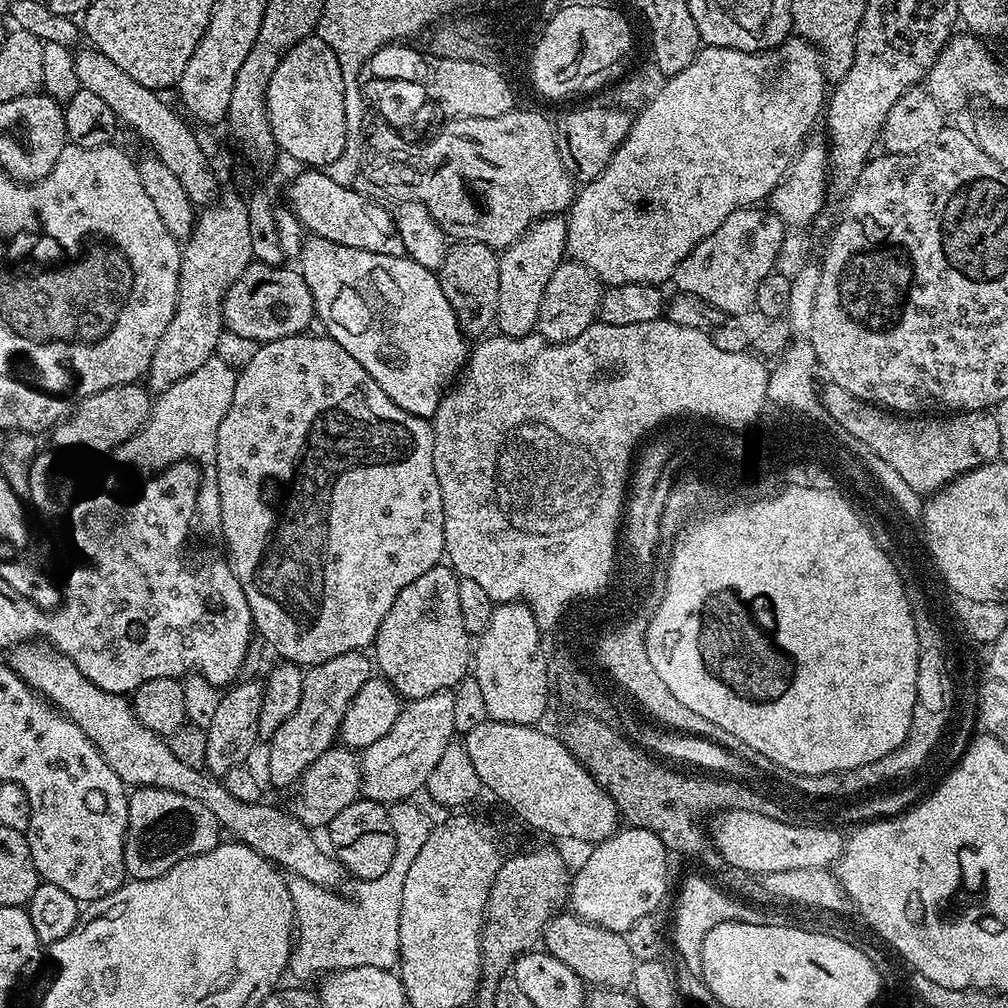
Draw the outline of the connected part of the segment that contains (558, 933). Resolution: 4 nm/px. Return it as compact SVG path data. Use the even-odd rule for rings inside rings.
M568 910L555 916L545 926L542 948L554 958L558 958L558 962L570 966L570 970L574 970L574 974L578 974L578 978L593 989L627 989L632 983L638 963L634 953L630 951L630 942L625 933L606 930L597 924L574 918L573 913Z

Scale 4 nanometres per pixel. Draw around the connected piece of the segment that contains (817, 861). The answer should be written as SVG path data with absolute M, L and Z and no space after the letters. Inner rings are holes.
M741 808L725 810L715 817L710 824L710 840L720 851L720 856L732 868L740 872L777 872L778 870L814 870L815 868L831 869L844 855L845 837L839 836L840 832L835 827L817 826L815 824L787 824L776 821L774 818L763 816L761 812L747 812Z

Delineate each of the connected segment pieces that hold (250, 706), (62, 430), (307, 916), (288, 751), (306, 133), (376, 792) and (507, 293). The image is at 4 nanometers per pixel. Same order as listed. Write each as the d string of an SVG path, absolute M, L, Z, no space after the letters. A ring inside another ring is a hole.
M259 679L248 680L245 684L240 683L233 683L221 695L218 711L214 714L214 722L210 722L210 726L206 729L208 741L206 742L204 768L216 778L222 778L230 770L247 765L248 755L256 748L256 740L261 739L258 718L262 714L263 683Z
M137 382L134 384L119 384L101 392L95 392L93 396L83 397L79 403L80 405L77 408L75 405L74 410L69 411L65 420L60 421L52 429L50 439L60 448L89 448L92 452L108 452L108 454L112 454L115 453L122 442L126 442L131 438L148 421L148 415L152 412L154 400L149 389L143 383Z
M411 804L397 807L394 812L396 853L390 868L377 880L357 883L356 900L335 896L337 893L333 889L306 882L306 878L301 876L292 876L288 880L296 923L292 957L288 960L287 971L300 979L297 981L308 982L304 980L311 976L339 973L360 966L378 966L389 970L397 967L400 958L398 922L403 882L414 858L418 858L418 850L426 846L426 838L430 838L434 827L434 820L418 805Z
M363 651L347 652L311 665L304 672L302 702L298 704L298 710L267 741L268 776L278 787L291 789L305 770L337 743L350 702L354 702L358 690L374 676L373 661L364 656L367 655Z
M313 34L280 60L267 87L267 110L277 147L301 165L326 168L341 156L348 136L341 63L329 44Z
M447 691L411 701L401 711L398 722L394 722L394 726L390 728L390 734L385 734L378 738L378 742L363 749L360 775L362 792L367 799L392 806L397 802L407 801L412 798L407 796L414 795L419 788L421 791L427 785L434 766L438 766L438 758L442 758L457 735L454 726L454 700L455 695Z
M563 215L546 216L537 220L514 241L509 248L499 253L498 270L498 310L495 327L506 336L527 336L538 322L538 306L542 306L542 293L550 274L564 263L566 246L567 219Z

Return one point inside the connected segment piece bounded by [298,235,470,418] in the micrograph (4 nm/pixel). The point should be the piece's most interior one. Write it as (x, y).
(388, 311)

